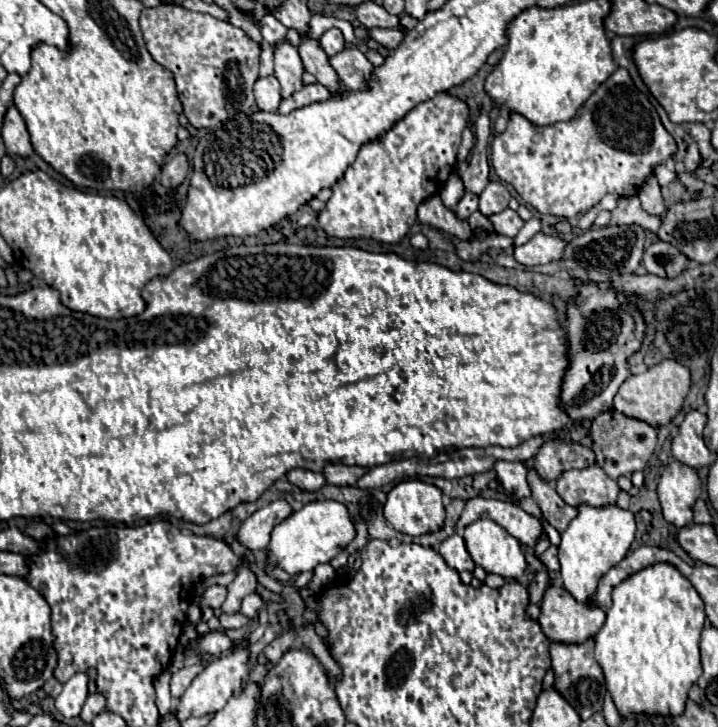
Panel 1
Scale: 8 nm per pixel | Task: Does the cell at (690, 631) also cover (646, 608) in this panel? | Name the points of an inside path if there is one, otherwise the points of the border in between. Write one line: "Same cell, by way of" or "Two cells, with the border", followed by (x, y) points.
Same cell, by way of (686, 635), (671, 614)

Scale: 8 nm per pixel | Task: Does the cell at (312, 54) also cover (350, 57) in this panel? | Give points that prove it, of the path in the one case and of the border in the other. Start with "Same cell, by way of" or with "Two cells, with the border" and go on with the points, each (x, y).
Two cells, with the border (329, 56), (328, 61), (330, 62), (330, 65), (334, 68), (334, 71), (336, 71), (336, 73), (338, 74), (343, 90)

